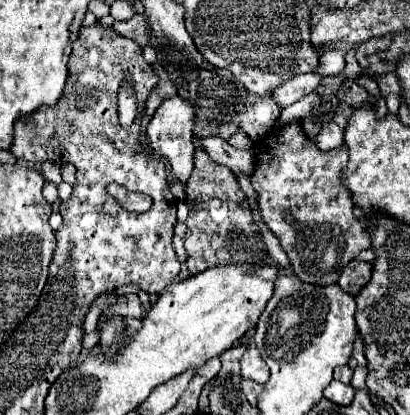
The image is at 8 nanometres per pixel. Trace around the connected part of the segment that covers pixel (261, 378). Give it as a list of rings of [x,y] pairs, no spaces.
[[[254,344],[248,346],[248,350],[244,352],[244,356],[240,360],[242,360],[242,378],[254,380],[258,384],[266,384],[266,380],[270,376],[270,370],[268,370],[266,362],[262,360],[262,356],[256,350]]]

